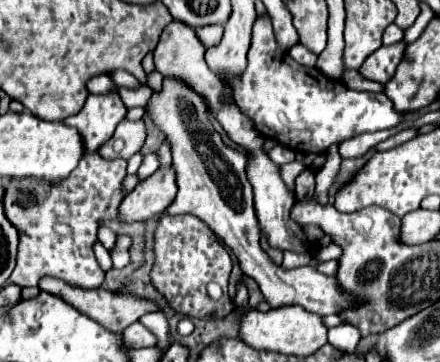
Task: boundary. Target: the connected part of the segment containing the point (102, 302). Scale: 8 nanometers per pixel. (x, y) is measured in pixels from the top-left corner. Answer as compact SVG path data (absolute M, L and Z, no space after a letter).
M42 278L40 288L44 292L50 292L50 294L56 294L56 296L64 298L66 302L72 302L72 306L76 306L76 310L80 310L82 314L88 314L92 320L96 320L98 324L102 324L104 328L108 328L114 334L120 334L126 326L134 324L142 314L158 310L158 306L154 302L148 302L144 298L136 298L136 296L130 296L130 294L108 292L108 290L102 290L102 288L84 290L84 288L78 288L78 286L68 286L66 282L60 282L58 278Z

